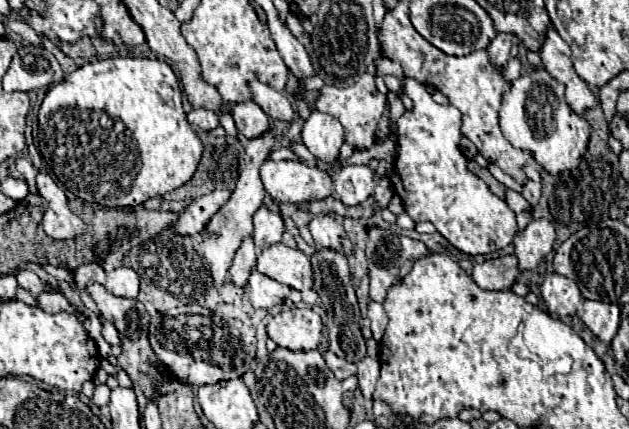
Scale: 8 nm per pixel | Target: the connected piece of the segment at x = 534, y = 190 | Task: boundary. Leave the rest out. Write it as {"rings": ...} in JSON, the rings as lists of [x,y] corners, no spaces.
{"rings":[[[527,182],[527,184],[523,186],[523,198],[525,198],[531,206],[535,206],[535,204],[539,202],[539,198],[541,198],[541,184],[539,184],[539,182]]]}

